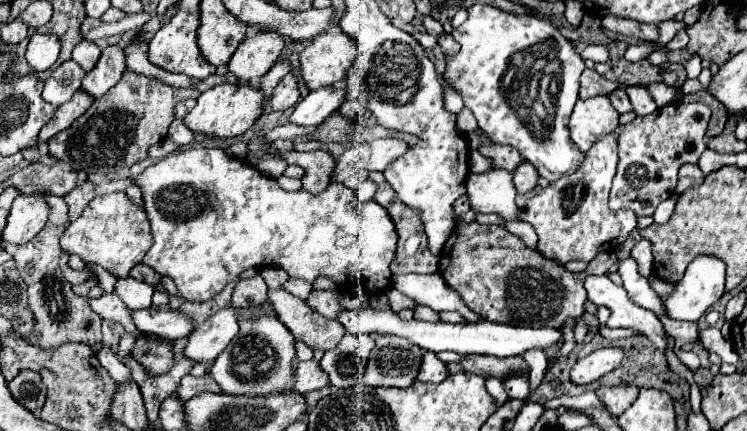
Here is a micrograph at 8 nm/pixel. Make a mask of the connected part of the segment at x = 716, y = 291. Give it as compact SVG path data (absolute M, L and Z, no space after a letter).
M697 256L685 270L685 276L677 282L675 294L671 294L665 300L667 316L673 320L689 320L697 322L701 316L707 314L707 310L725 294L725 262L715 256Z

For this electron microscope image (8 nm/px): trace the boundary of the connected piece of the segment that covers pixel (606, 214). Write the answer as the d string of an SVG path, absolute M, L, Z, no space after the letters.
M611 132L611 134L605 134L603 138L599 138L585 152L585 162L583 162L581 170L551 182L551 186L547 186L541 194L537 194L533 200L529 200L525 204L521 220L533 224L533 228L539 236L537 250L545 258L559 260L561 264L565 264L569 260L589 262L599 252L615 252L625 242L629 232L637 228L637 216L633 212L617 212L617 210L611 210L609 204L607 204L611 182L613 182L613 176L615 176L615 168L617 168L617 132Z

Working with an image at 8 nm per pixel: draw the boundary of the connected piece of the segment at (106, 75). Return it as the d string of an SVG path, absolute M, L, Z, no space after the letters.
M115 44L115 46L107 46L101 52L101 58L97 60L97 64L93 66L93 70L89 70L83 78L83 90L89 92L95 98L101 98L109 88L113 88L121 76L125 72L125 54L123 50Z

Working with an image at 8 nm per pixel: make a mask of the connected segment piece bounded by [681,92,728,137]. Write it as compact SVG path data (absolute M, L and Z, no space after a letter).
M708 92L684 95L681 100L685 103L701 101L702 103L708 105L712 111L712 115L706 135L714 137L722 133L728 120L728 114L722 103L718 102L712 95L708 94Z

